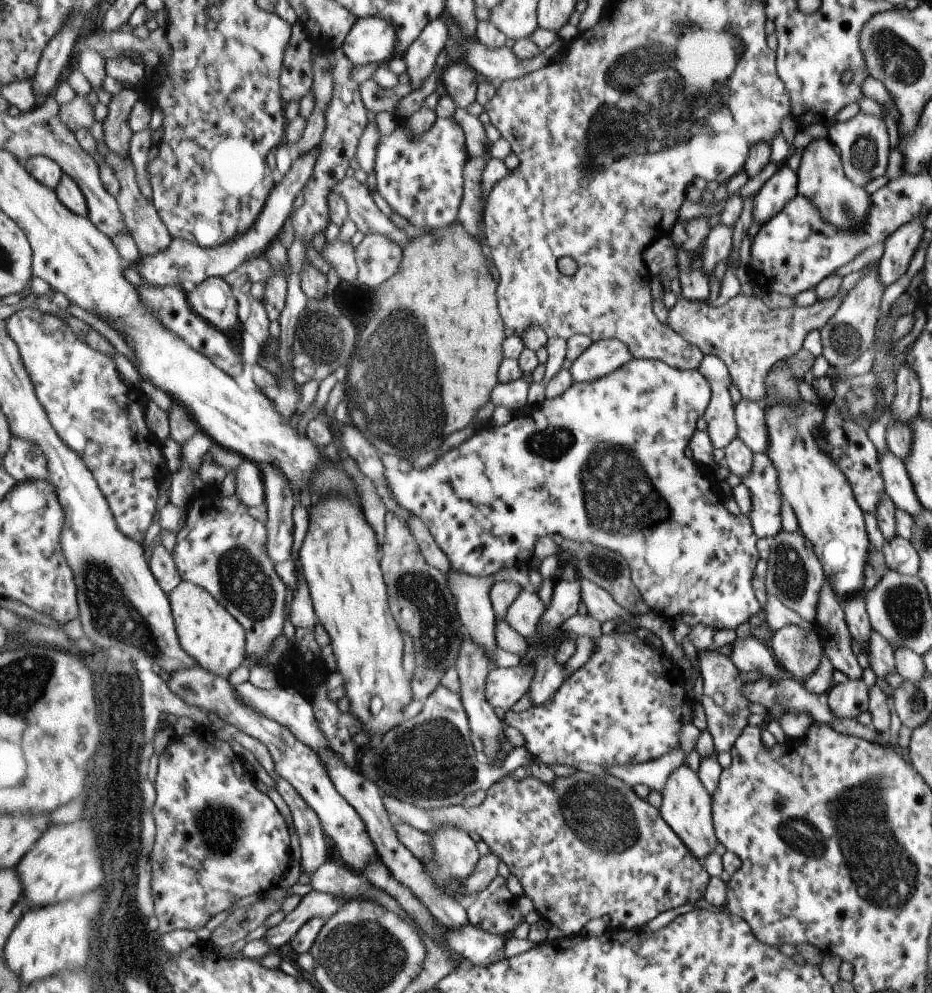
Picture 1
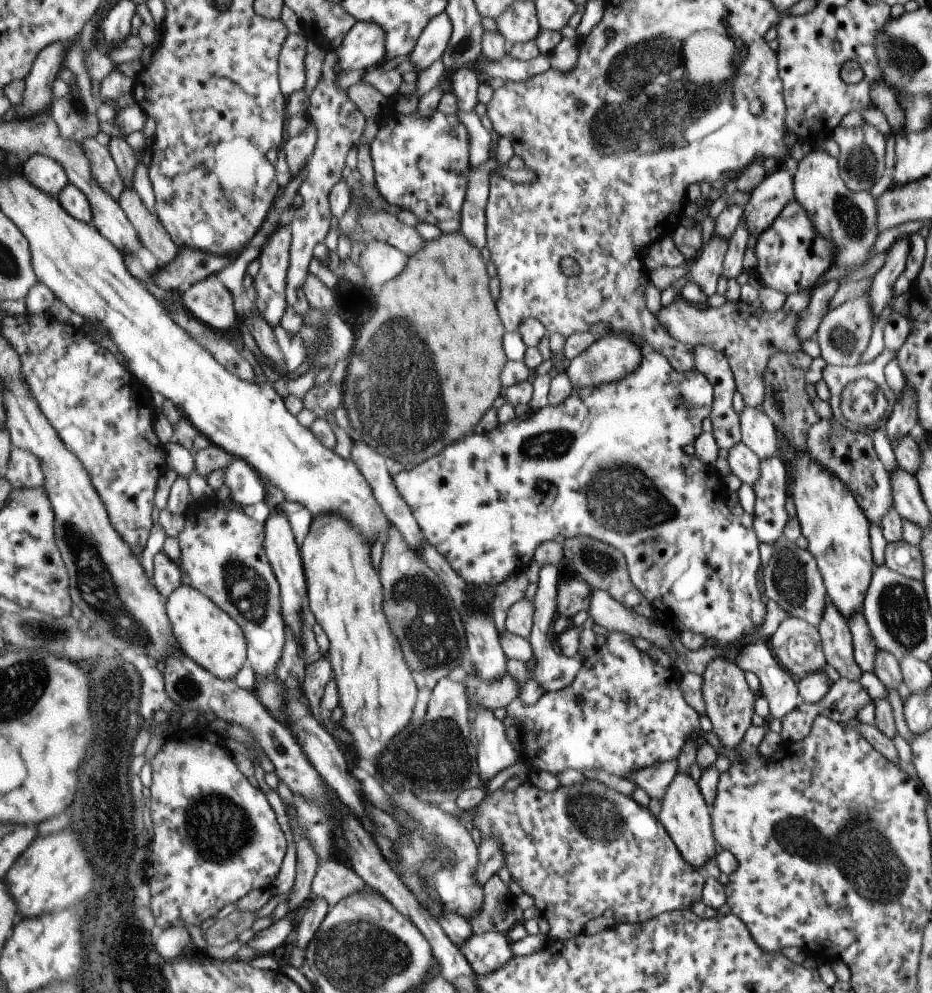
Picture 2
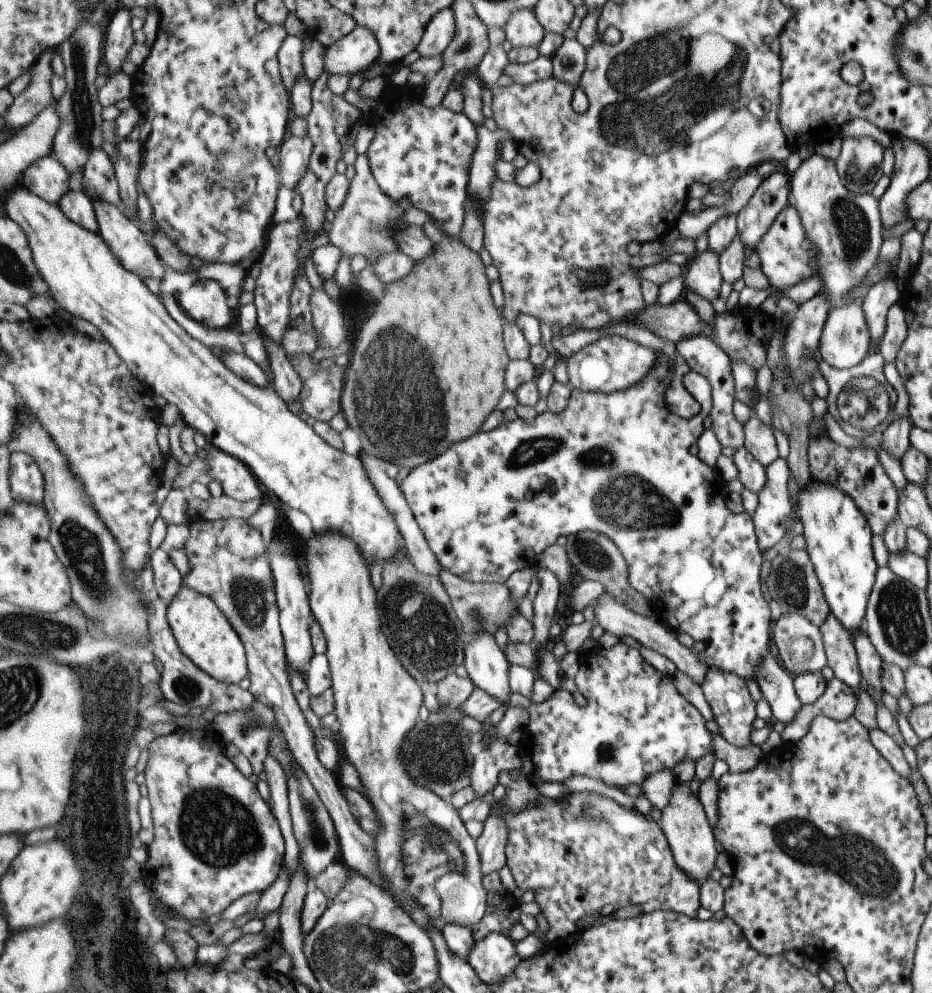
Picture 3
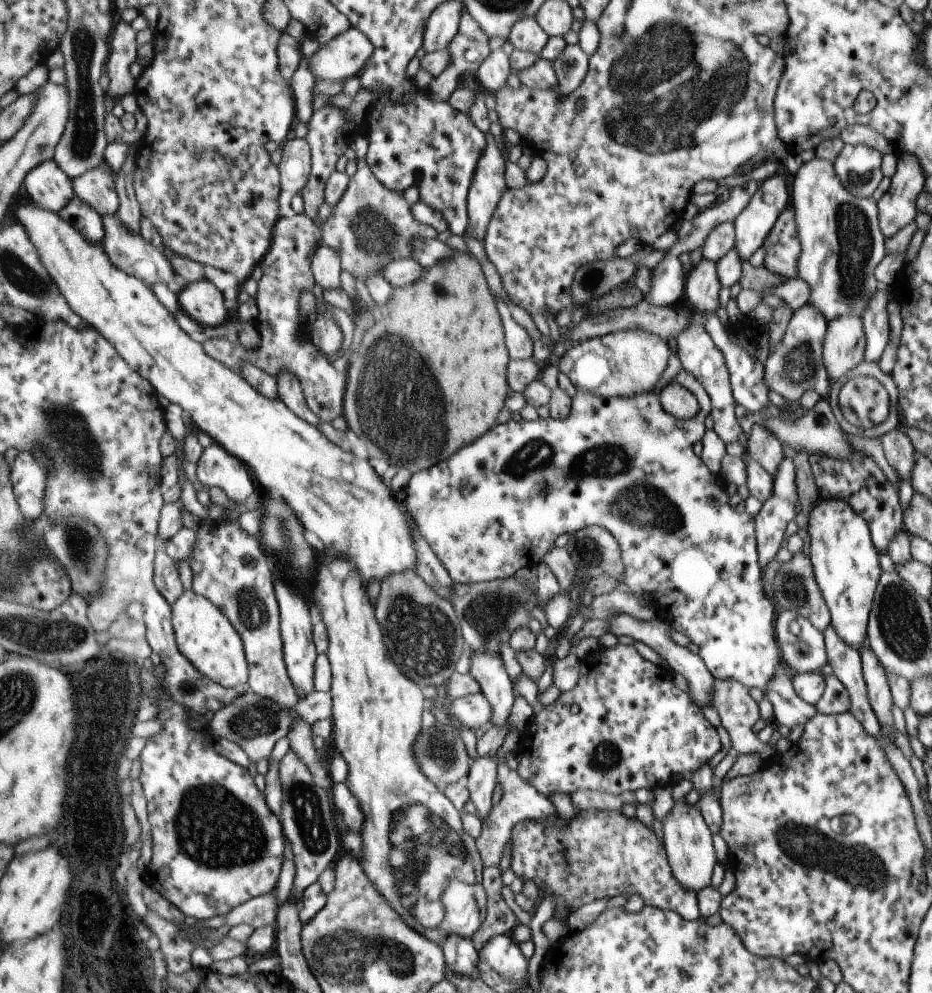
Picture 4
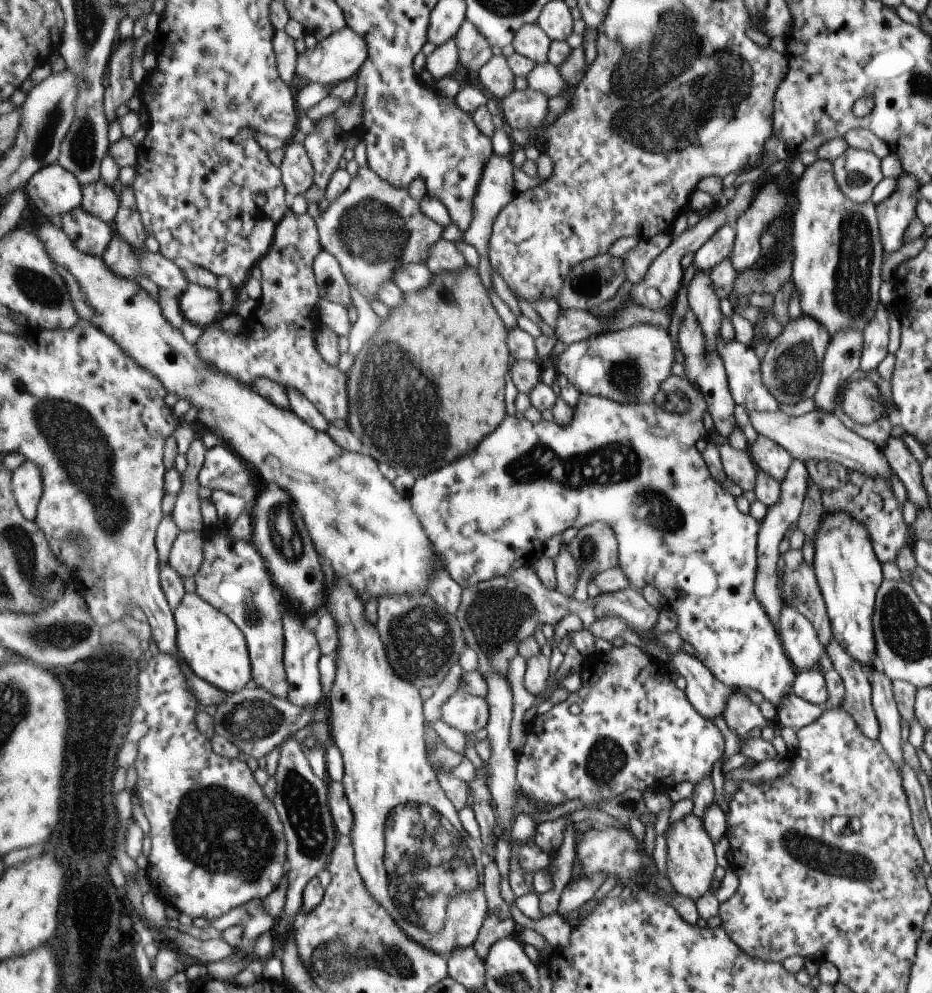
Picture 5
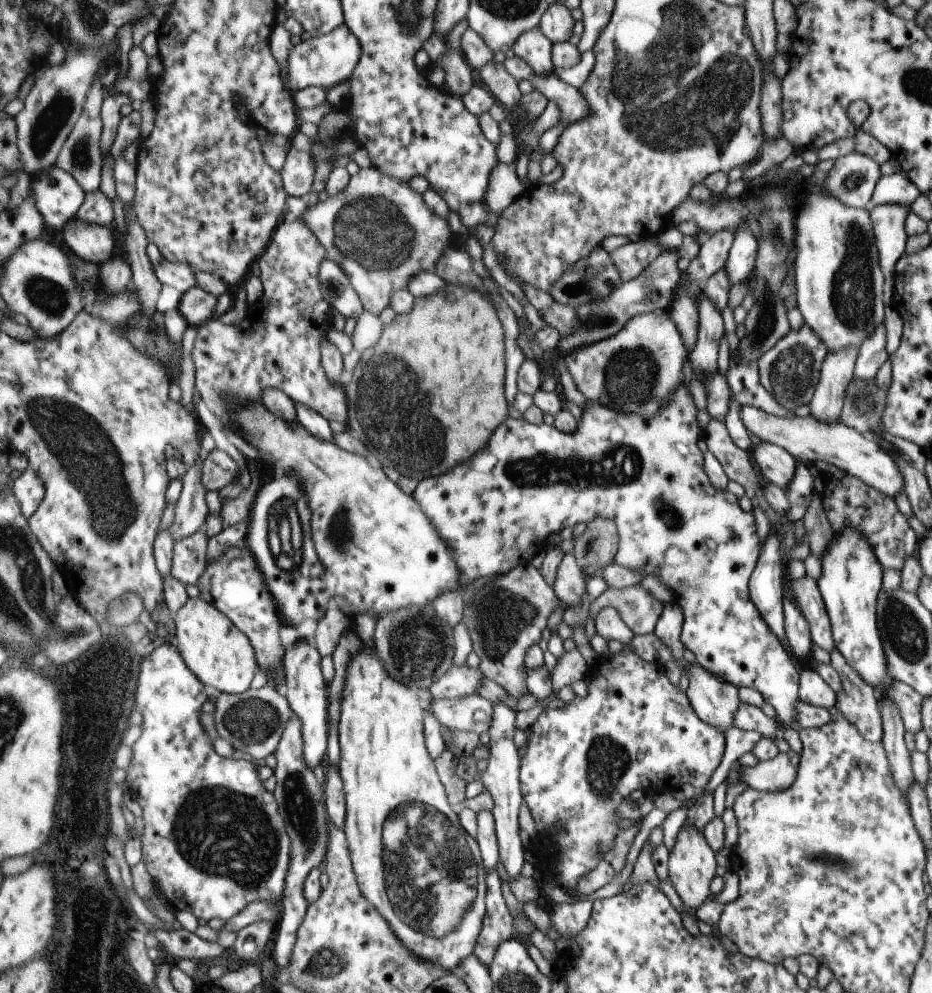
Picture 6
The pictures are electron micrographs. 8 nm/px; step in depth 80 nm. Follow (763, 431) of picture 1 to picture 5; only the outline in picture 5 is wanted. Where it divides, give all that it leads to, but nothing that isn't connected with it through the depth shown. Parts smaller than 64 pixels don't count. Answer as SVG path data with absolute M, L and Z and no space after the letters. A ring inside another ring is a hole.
M757 435L753 443L748 444L747 453L756 468L766 472L777 482L783 478L792 456L770 438Z

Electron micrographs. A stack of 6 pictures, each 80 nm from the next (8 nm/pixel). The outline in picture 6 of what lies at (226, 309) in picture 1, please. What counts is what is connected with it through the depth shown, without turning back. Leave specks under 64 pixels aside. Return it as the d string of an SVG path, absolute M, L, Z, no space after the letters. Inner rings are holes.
M195 285L190 288L179 301L180 311L191 327L198 328L215 318L218 298Z

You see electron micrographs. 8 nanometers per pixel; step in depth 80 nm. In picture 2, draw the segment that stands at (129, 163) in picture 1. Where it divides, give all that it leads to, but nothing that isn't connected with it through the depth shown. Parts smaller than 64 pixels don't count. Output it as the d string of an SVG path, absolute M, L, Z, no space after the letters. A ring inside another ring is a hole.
M124 187L118 201L137 229L143 246L163 265L175 260L179 250L156 209L149 210L133 187Z

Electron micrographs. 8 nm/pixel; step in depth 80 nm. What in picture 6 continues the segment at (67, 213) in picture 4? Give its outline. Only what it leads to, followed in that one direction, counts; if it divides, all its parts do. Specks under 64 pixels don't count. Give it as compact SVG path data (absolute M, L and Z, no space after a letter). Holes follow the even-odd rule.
M71 219L63 230L65 246L87 261L101 266L115 257L115 236L111 228L81 219Z

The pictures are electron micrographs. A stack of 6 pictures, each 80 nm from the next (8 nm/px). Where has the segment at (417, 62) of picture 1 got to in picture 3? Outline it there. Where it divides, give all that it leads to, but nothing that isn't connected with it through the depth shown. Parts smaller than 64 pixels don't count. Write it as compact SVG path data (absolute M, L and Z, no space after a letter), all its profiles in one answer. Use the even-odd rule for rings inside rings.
M452 8L438 12L427 25L426 33L419 43L416 56L433 58L442 56L455 38L457 23Z

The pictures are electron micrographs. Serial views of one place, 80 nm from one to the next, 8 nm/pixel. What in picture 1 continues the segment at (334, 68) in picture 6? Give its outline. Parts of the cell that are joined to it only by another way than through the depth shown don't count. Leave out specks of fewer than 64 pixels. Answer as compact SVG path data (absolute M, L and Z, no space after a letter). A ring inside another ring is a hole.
M379 15L358 17L347 35L343 50L355 66L386 64L397 54L398 28Z

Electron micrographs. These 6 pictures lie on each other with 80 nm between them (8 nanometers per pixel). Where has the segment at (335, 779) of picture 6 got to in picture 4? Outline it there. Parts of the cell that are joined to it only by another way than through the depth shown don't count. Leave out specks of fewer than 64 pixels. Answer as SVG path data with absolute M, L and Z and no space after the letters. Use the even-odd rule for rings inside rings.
M335 783L332 796L337 812L341 813L344 818L344 825L352 831L361 833L366 823L366 816L349 785Z

